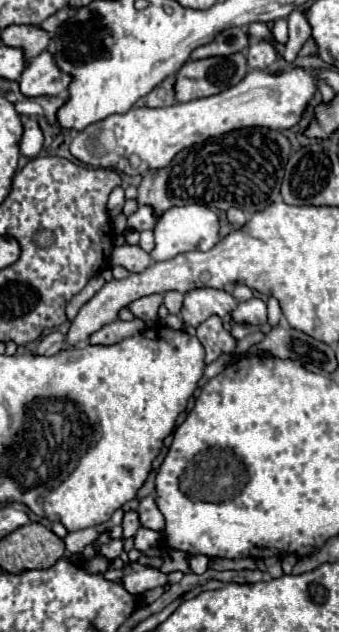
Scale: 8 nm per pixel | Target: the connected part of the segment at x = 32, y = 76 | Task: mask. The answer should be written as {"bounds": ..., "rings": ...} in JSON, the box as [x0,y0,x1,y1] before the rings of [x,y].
{"bounds":[19,52,71,98],"rings":[[[41,52],[27,64],[25,72],[19,78],[19,84],[21,92],[31,98],[57,96],[69,88],[71,74],[55,66],[55,58],[51,58],[51,52]]]}

